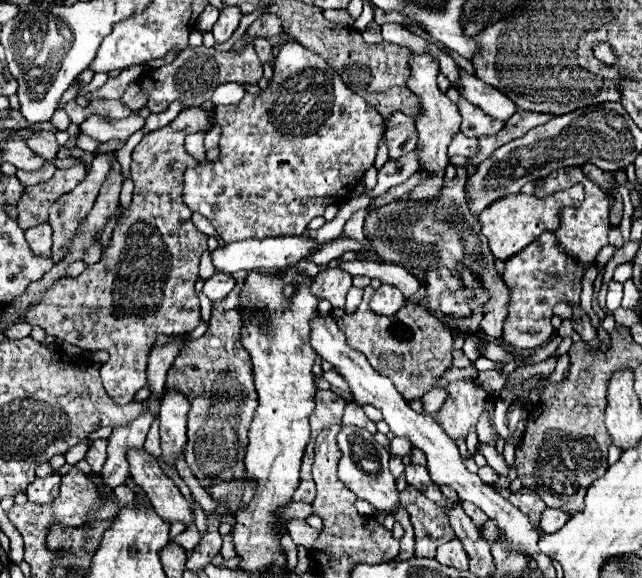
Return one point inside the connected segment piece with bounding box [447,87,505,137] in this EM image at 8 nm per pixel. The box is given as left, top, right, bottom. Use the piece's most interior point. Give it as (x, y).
(476, 122)

